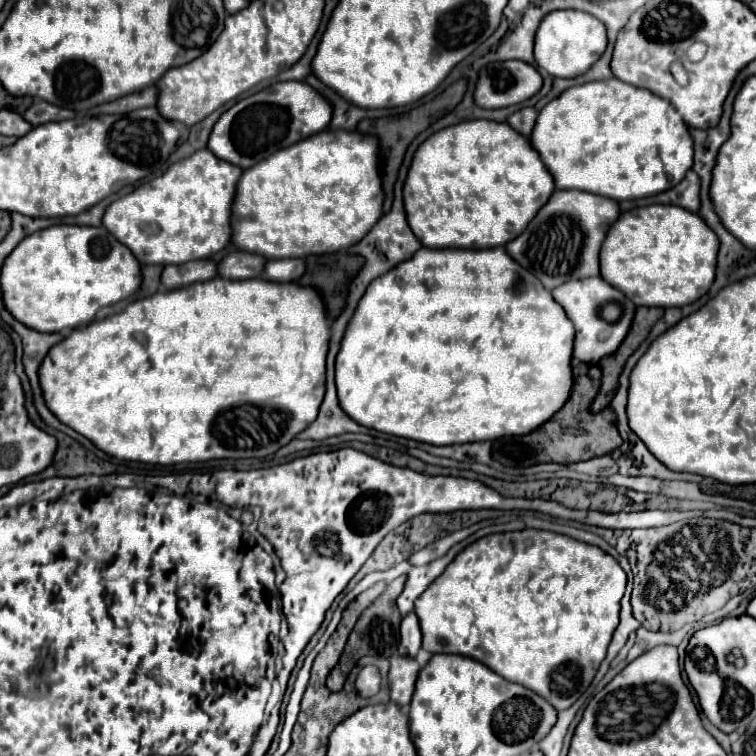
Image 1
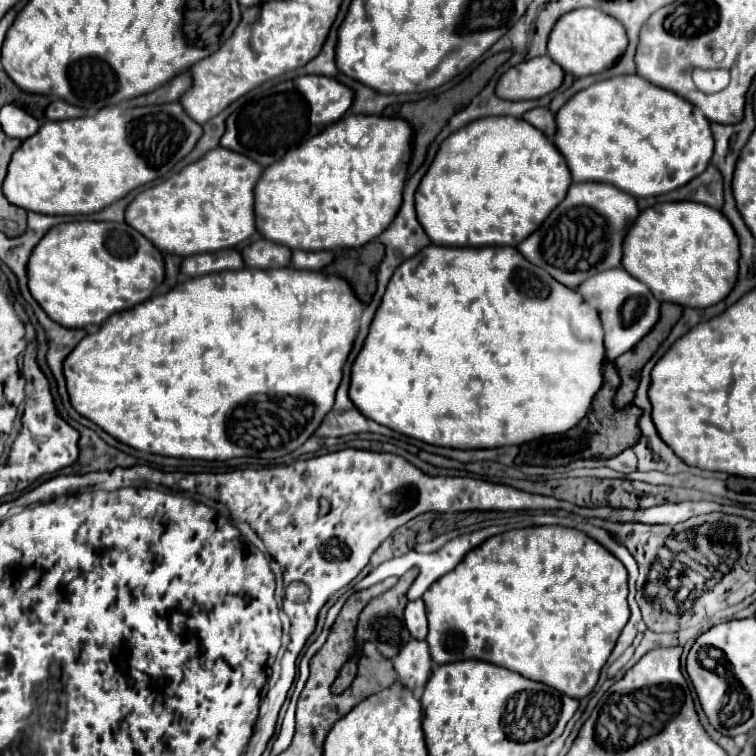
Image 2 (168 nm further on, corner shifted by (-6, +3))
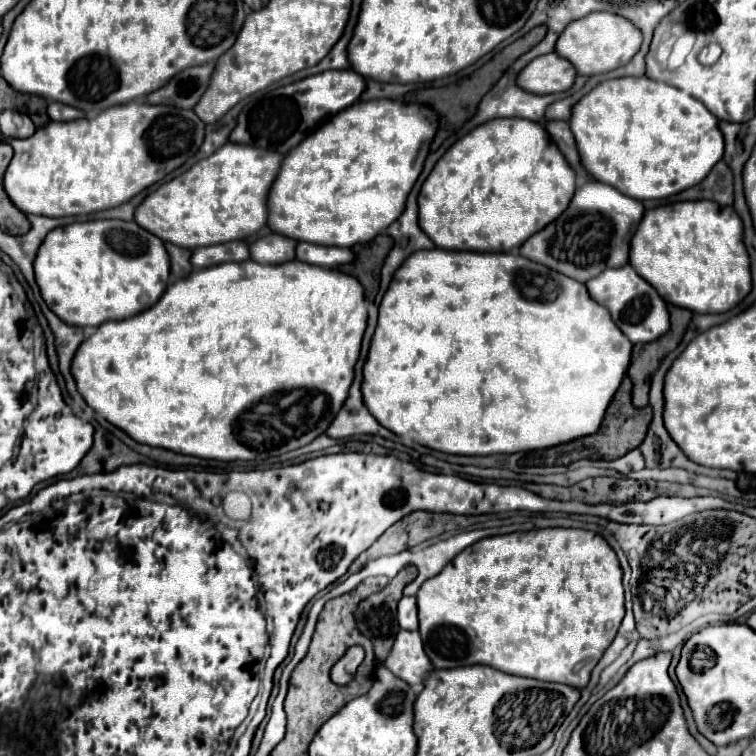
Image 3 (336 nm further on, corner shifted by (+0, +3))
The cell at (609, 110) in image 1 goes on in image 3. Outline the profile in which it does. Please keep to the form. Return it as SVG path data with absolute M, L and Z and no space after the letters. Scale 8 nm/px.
M647 76L601 82L575 104L569 124L587 172L635 200L661 200L697 186L723 158L719 120L707 106Z

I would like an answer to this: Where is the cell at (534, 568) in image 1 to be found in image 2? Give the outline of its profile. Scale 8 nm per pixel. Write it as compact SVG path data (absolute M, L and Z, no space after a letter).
M533 526L533 528L521 528L521 530L511 530L497 534L489 540L485 540L481 546L473 548L449 574L445 574L441 580L433 584L425 592L425 610L427 610L427 620L429 620L429 634L427 634L427 644L431 650L431 658L435 664L445 664L445 662L457 662L457 660L483 660L491 662L503 668L509 668L511 672L517 672L529 680L549 684L551 688L559 690L561 694L567 694L575 700L585 698L597 684L599 672L605 666L623 626L629 620L629 604L627 604L627 570L625 566L599 542L589 538L587 534L565 528L565 526Z

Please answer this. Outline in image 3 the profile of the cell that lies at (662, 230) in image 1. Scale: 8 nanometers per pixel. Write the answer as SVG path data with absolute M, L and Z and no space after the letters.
M713 200L673 202L647 210L631 240L629 264L665 302L697 314L729 312L751 292L743 222L733 206L721 206Z

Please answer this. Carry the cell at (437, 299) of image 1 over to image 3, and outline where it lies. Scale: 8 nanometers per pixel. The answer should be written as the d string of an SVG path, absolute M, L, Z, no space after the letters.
M423 250L413 252L399 268L389 284L379 306L379 324L369 348L369 360L363 368L363 400L367 400L369 412L397 436L411 438L431 450L461 456L489 456L489 454L513 454L523 450L545 450L559 444L573 442L583 436L591 436L599 430L605 410L609 408L623 376L631 364L633 344L617 328L609 310L597 304L587 286L559 274L543 264L537 264L525 256L515 256L507 252L451 252L451 250Z

